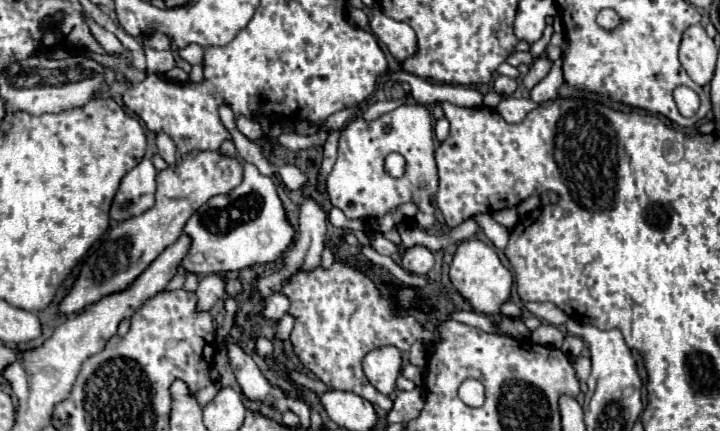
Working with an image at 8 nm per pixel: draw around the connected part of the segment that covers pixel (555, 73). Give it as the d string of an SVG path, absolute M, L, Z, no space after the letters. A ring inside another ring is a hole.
M564 38L562 42L562 52L558 56L558 60L554 60L552 64L552 70L548 72L548 76L544 80L540 80L532 90L530 90L530 98L536 102L536 104L544 104L544 102L550 102L556 98L558 94L558 88L562 86L564 78L562 78L562 64L564 64L564 54L568 50L568 40Z

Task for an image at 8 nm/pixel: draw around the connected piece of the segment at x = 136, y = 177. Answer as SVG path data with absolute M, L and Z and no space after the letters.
M144 158L136 168L132 168L114 196L110 218L112 220L128 220L132 216L140 216L154 204L156 194L156 168L148 158Z

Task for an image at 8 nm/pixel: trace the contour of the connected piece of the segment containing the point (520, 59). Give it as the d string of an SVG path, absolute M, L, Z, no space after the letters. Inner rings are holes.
M529 51L527 52L513 52L506 60L514 67L518 67L521 64L530 65L533 62L533 57Z

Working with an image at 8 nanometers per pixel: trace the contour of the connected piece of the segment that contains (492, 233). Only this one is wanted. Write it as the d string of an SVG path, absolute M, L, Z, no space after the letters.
M488 212L476 214L476 216L472 216L472 218L476 220L476 224L482 228L482 232L488 236L488 240L490 240L498 250L504 250L504 248L506 248L508 236L510 236L510 232L508 232L506 226L498 224L498 222L492 218L492 214L488 214Z

